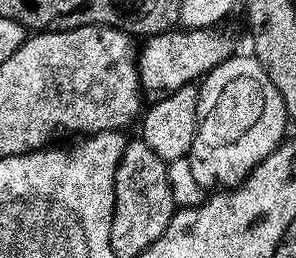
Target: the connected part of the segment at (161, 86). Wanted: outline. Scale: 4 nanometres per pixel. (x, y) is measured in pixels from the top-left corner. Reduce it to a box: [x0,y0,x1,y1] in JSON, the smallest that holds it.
[136,28,234,96]

